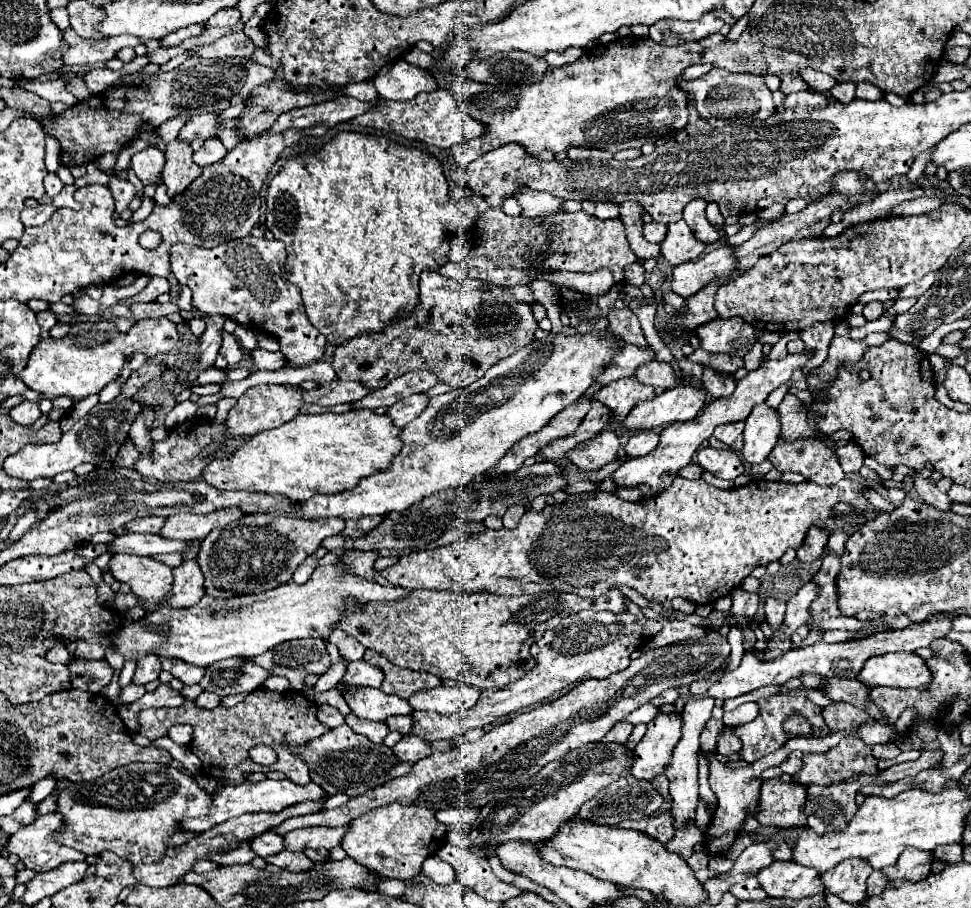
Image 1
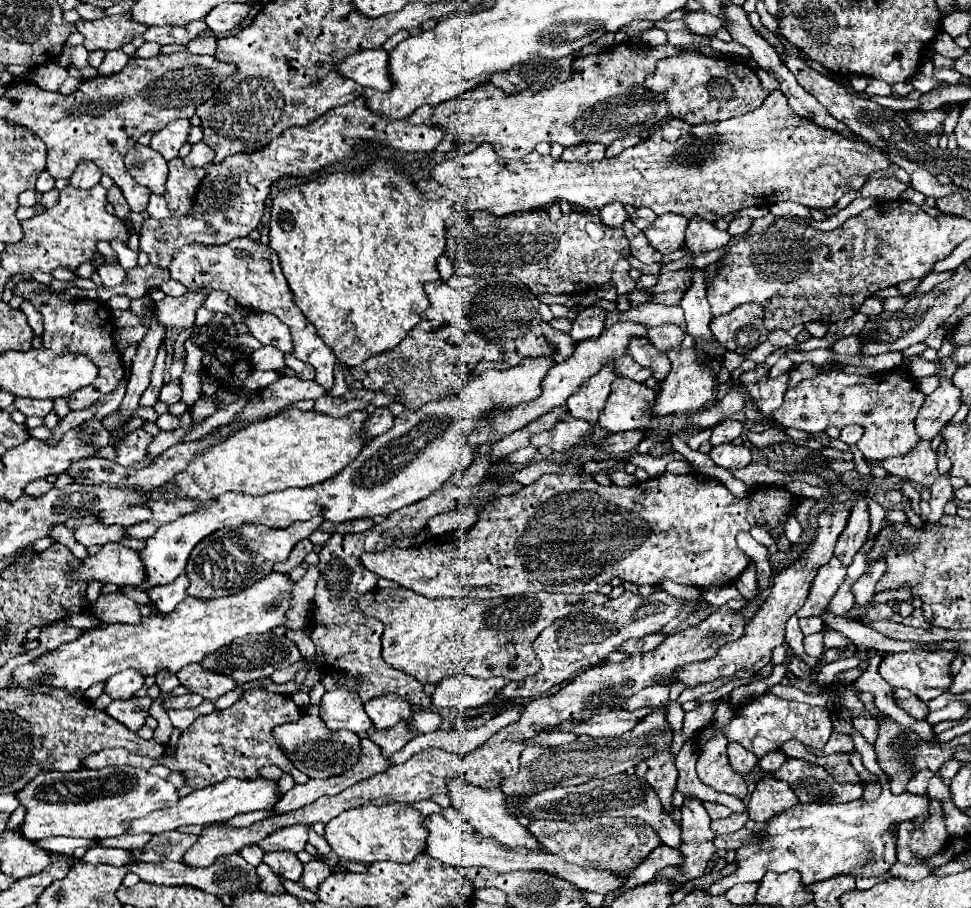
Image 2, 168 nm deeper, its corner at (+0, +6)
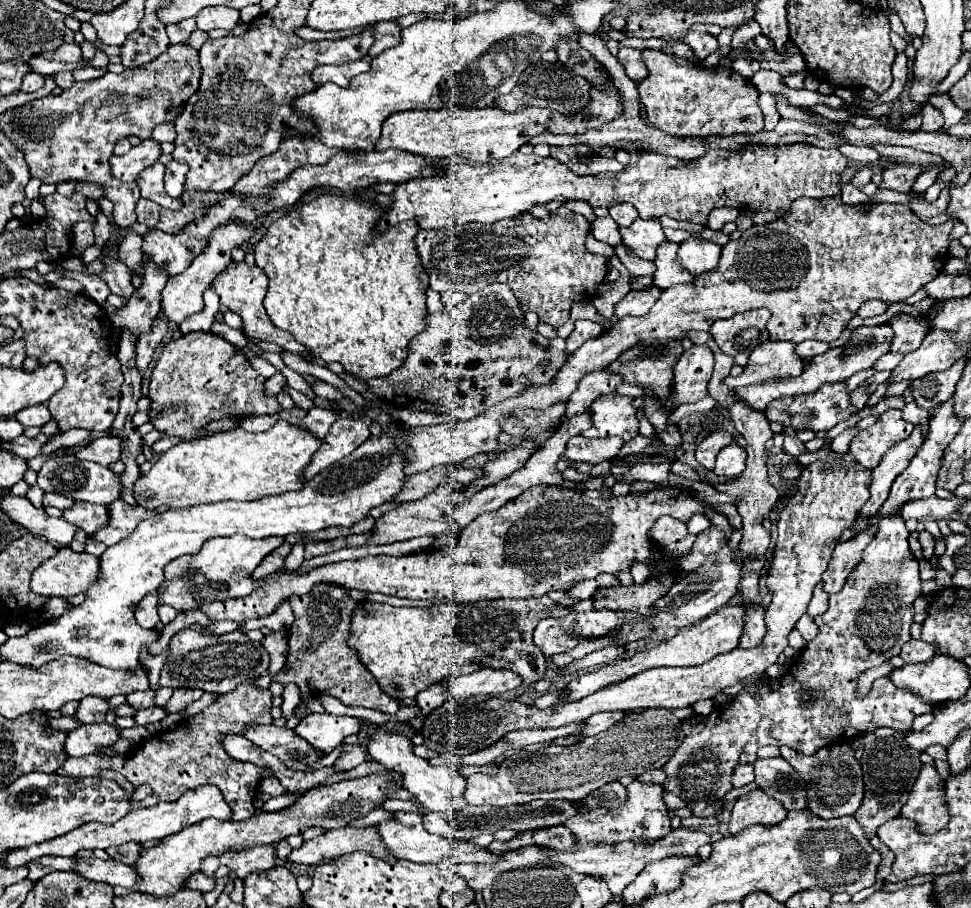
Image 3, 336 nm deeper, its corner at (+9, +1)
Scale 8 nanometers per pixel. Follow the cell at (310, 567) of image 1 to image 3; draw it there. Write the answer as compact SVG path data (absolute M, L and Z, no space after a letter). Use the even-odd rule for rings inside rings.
M283 543L281 547L277 547L271 555L267 555L267 559L263 559L263 563L255 569L255 575L251 575L251 577L255 581L259 581L259 579L275 573L277 569L281 569L283 563L285 563L285 557L289 555L289 551L291 551L291 545L289 543Z

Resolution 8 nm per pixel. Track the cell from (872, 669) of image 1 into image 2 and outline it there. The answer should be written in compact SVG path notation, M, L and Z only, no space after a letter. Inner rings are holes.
M910 650L900 654L888 654L880 662L880 676L892 688L908 688L914 694L918 694L922 700L930 700L932 690L948 690L952 686L952 672L950 672L952 660L954 660L954 654L950 652L930 652L930 650Z

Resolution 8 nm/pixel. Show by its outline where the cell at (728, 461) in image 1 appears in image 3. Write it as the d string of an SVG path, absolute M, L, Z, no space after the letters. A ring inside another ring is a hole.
M731 443L723 447L723 451L719 451L713 473L733 479L745 471L745 459L747 459L745 451L737 443Z

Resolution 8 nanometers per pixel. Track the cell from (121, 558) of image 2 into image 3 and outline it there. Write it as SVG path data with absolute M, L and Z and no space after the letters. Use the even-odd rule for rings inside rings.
M61 547L59 553L47 563L41 563L31 577L31 587L39 595L71 597L85 593L99 581L99 557L91 553L75 553L69 547Z

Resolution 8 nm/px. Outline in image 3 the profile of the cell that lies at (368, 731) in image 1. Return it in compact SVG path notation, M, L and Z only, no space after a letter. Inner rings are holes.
M309 713L297 727L297 735L315 745L317 751L331 753L341 741L359 731L359 719L335 717L329 713Z

